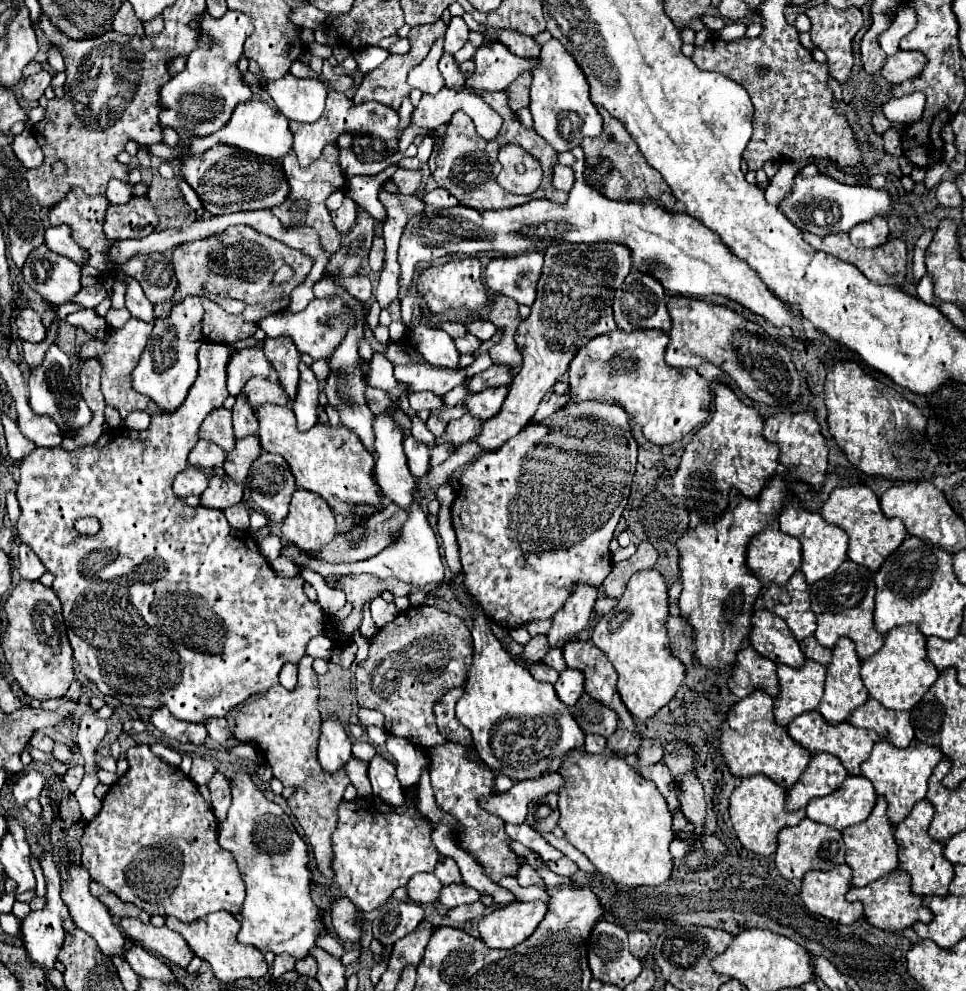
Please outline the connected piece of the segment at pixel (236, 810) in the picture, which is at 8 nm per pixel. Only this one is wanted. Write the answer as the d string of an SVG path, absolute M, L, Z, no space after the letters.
M246 773L232 779L232 789L232 805L226 821L218 829L218 843L234 855L242 881L246 883L238 941L264 953L288 953L294 959L304 959L316 947L316 939L326 931L322 911L310 897L308 845L296 833L290 815L274 801L268 801Z

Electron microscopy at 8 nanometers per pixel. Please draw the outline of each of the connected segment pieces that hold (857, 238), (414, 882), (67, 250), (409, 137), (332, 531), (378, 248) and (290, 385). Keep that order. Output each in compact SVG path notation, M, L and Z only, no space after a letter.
M872 219L868 223L860 223L860 227L854 227L850 231L850 241L856 247L868 247L868 249L876 249L882 247L886 243L886 239L890 239L890 227L886 223L886 219Z
M416 873L406 885L408 897L416 903L436 901L440 895L440 889L442 889L442 883L434 877L434 873Z
M58 225L58 227L48 227L46 231L46 245L68 259L72 259L76 265L84 267L90 259L90 253L80 249L78 243L72 239L72 229L68 225Z
M410 125L402 134L399 144L398 144L398 149L401 152L404 152L409 145L413 142L413 139L415 136L420 135L420 136L425 136L425 135L434 135L435 131L430 130L430 129L424 129L421 127L414 127L414 125Z
M296 489L290 513L282 521L282 537L304 551L320 551L336 537L336 519L328 503L304 489Z
M382 237L374 239L374 245L372 245L370 255L368 255L368 263L370 263L372 271L382 269L382 265L384 265L384 239Z
M276 337L268 339L264 343L264 355L272 363L272 367L278 371L280 385L284 387L286 395L290 399L296 397L298 391L298 363L300 363L300 353L296 351L296 345L288 337Z

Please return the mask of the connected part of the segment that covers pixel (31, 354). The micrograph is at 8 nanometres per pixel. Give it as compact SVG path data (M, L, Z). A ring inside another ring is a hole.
M52 322L44 341L40 341L40 343L24 343L24 361L28 363L30 369L40 367L40 363L42 363L42 359L44 359L48 347L50 347L55 341L56 334L57 327L54 325L54 322Z

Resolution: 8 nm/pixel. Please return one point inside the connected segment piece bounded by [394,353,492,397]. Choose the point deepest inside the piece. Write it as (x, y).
(418, 376)

